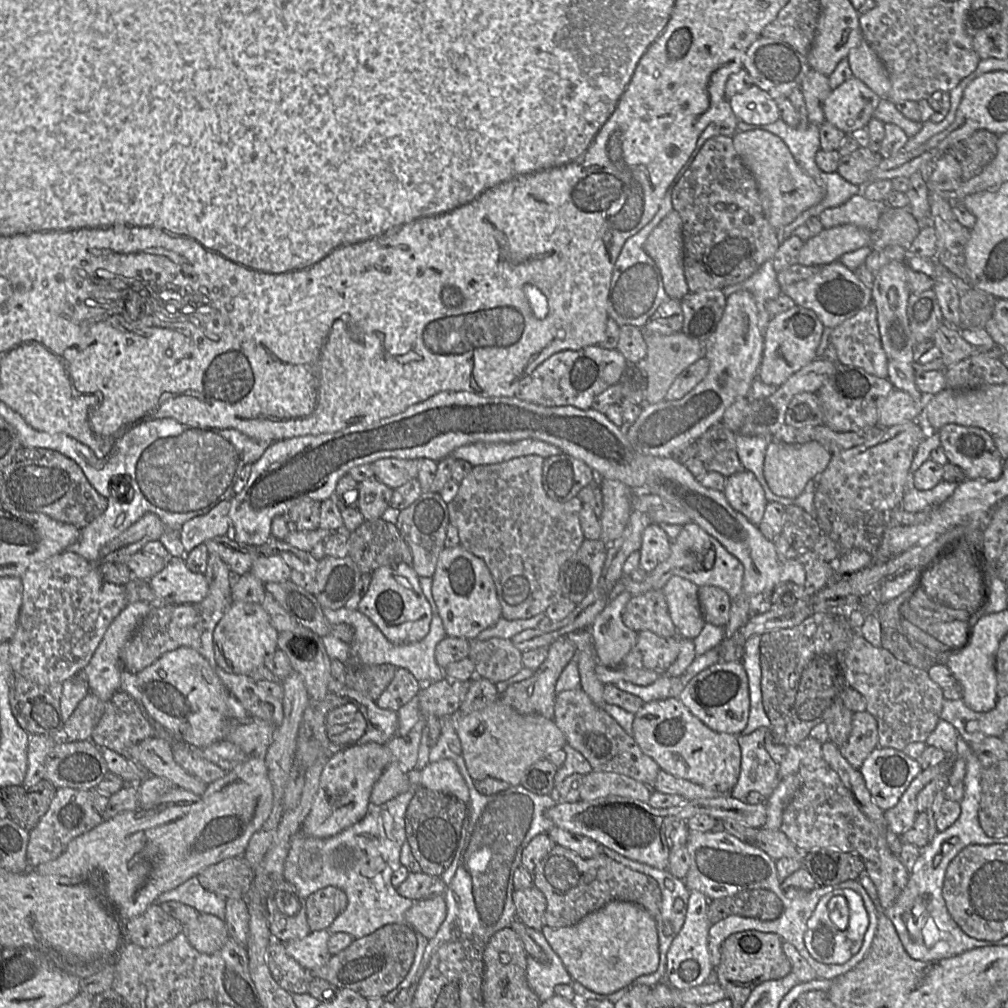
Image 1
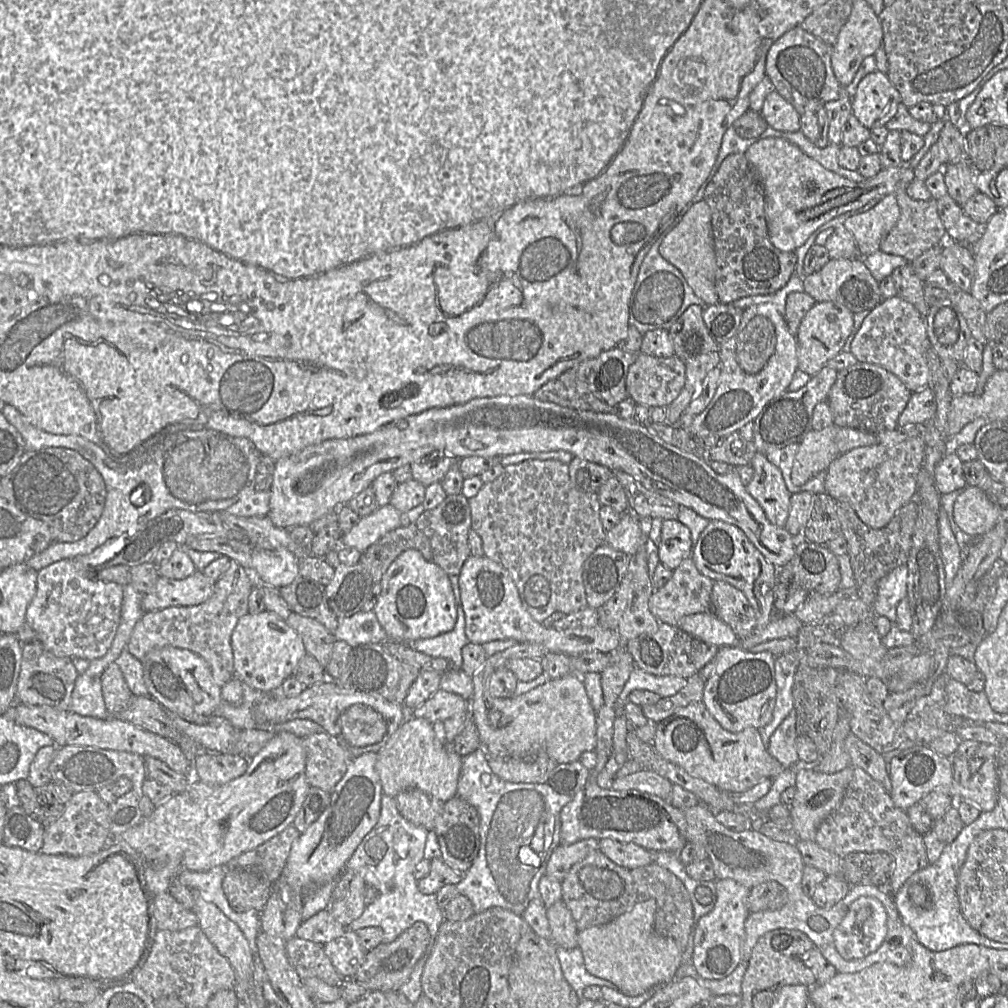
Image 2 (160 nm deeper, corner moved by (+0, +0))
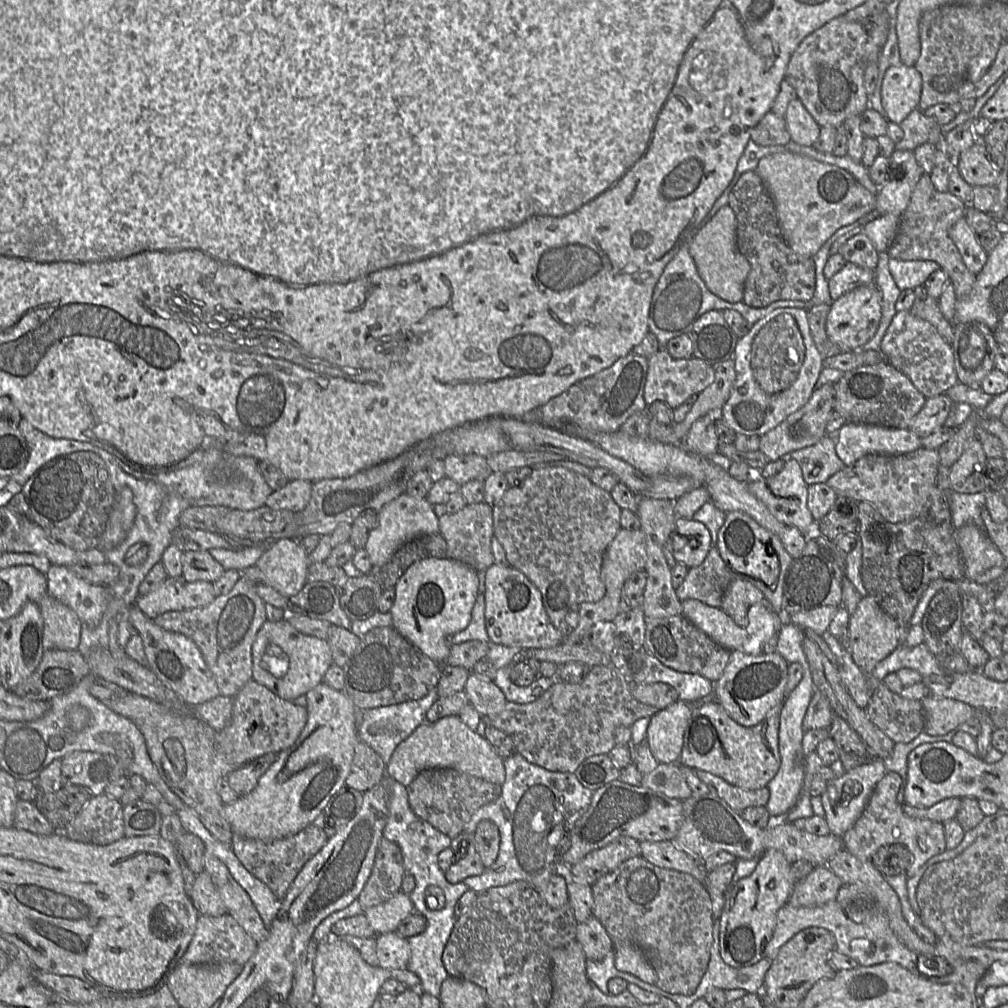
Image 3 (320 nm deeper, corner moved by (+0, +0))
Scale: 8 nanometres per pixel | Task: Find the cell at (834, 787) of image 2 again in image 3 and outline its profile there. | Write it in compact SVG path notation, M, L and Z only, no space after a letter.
M871 759L829 781L826 790L820 796L811 797L813 811L815 815L825 818L830 829L829 834L842 836L855 824L863 813L877 783L887 771L884 760Z

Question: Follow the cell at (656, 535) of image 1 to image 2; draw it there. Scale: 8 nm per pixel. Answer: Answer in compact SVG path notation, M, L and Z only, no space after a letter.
M678 519L664 520L658 545L660 564L674 570L685 559L690 558L694 543L690 529Z

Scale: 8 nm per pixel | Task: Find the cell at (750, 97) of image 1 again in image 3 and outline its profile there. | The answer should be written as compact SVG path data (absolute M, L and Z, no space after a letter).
M798 98L789 102L784 120L792 141L804 146L813 146L819 137L821 126Z

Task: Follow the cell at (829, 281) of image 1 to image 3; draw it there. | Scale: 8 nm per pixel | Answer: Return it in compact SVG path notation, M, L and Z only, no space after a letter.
M846 262L843 268L828 279L828 289L833 300L864 285L875 283L873 270Z

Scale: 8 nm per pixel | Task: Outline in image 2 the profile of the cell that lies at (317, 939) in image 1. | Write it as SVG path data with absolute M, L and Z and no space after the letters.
M352 930L324 944L324 951L343 978L353 978L365 960L367 950Z

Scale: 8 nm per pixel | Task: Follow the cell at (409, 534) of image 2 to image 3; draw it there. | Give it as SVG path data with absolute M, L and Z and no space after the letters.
M441 534L419 536L400 546L386 563L373 565L368 575L382 590L392 589L414 562L446 555L447 543Z

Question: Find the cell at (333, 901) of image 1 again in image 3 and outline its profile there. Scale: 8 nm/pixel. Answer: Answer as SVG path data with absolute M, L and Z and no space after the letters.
M382 837L378 843L371 875L357 898L363 911L396 895L405 875L400 847Z

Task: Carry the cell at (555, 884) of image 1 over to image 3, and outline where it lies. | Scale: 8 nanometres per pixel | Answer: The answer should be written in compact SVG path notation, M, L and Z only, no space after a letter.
M641 856L621 863L591 886L593 893L592 917L599 920L614 945L632 943L645 955L656 973L656 986L675 995L692 995L705 974L713 944L714 916L710 895L704 885L692 875L661 868Z

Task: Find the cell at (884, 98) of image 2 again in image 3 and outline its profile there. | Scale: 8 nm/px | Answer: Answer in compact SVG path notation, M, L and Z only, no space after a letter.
M890 66L881 82L880 102L888 122L899 124L913 110L918 109L922 88L922 78L914 66Z

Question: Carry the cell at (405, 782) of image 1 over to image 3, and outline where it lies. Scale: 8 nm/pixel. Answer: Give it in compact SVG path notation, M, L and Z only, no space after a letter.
M458 715L444 717L435 722L424 722L418 726L393 751L386 764L386 776L406 787L424 770L446 768L496 785L501 785L505 781L504 759L484 736L471 730Z

